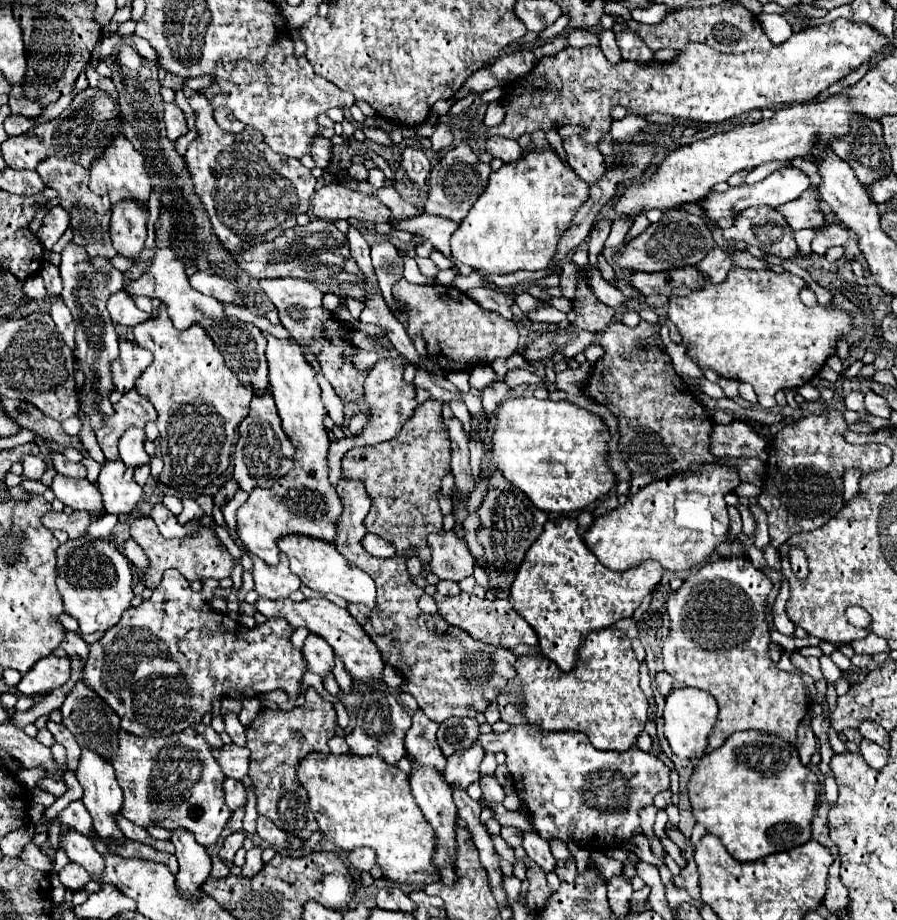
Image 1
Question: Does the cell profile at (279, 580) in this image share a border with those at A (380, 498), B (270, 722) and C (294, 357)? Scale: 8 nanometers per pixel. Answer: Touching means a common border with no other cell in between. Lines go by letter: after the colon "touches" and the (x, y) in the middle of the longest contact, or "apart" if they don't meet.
A: apart
B: apart
C: touches (264, 560)

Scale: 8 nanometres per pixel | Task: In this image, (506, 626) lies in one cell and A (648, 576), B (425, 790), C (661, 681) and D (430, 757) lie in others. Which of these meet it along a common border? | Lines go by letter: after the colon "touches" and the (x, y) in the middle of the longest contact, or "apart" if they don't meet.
A: touches (524, 620)
B: apart
C: apart
D: apart

